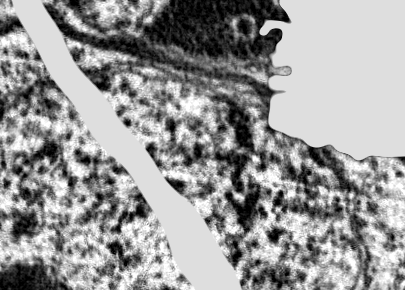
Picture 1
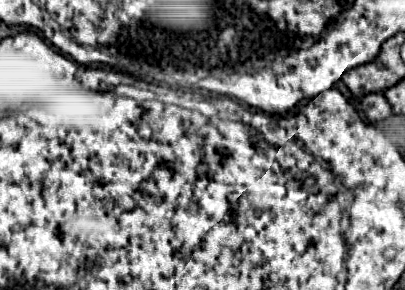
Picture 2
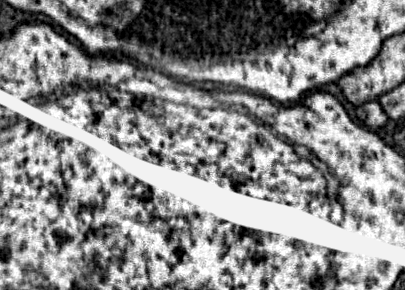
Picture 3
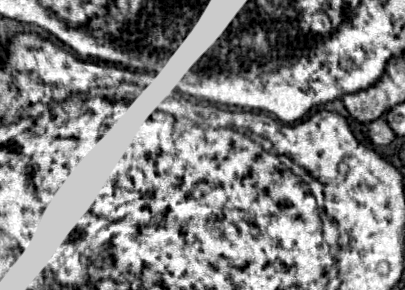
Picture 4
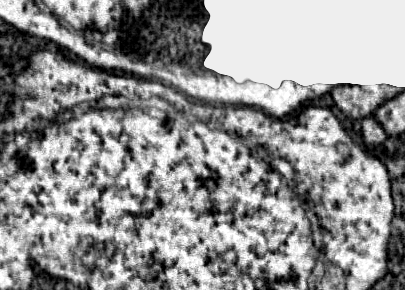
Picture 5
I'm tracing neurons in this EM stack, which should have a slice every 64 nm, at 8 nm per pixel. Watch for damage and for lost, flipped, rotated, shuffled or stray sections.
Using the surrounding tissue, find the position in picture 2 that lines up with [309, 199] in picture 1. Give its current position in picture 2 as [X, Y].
[304, 198]

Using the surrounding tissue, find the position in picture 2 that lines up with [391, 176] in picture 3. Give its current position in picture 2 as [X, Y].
[391, 182]

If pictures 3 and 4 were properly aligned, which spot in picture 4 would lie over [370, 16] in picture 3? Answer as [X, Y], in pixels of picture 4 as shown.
[373, 30]

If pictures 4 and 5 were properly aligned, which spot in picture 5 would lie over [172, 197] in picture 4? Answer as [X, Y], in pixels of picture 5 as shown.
[165, 191]

